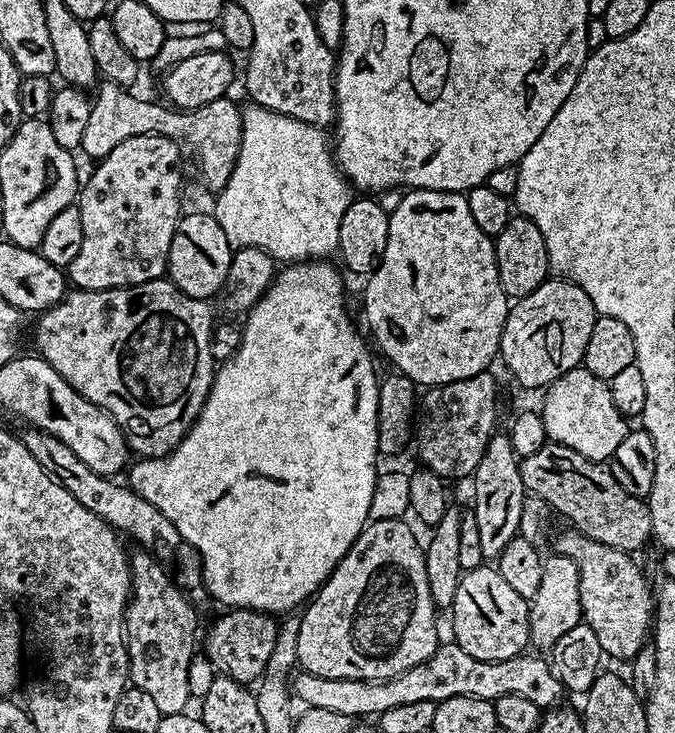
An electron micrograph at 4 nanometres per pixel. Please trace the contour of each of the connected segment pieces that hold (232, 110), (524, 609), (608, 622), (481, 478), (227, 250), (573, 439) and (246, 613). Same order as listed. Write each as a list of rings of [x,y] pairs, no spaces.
[[[105,79],[97,85],[95,92],[85,133],[82,134],[81,153],[84,152],[94,158],[93,160],[101,160],[126,138],[160,135],[176,143],[183,143],[192,150],[200,176],[212,193],[218,194],[225,188],[230,174],[233,173],[241,146],[242,110],[231,101],[231,97],[214,99],[206,106],[191,110],[181,110],[162,102],[158,104],[138,98],[129,89]]]
[[[481,566],[467,569],[458,582],[458,590],[454,594],[454,602],[450,609],[452,615],[452,632],[454,642],[467,654],[484,660],[502,660],[514,658],[529,647],[528,639],[528,605],[512,587],[502,579],[495,566]]]
[[[567,530],[556,540],[555,551],[562,556],[569,556],[578,566],[580,579],[580,614],[583,623],[594,630],[605,657],[613,656],[616,660],[629,662],[638,654],[641,647],[649,643],[650,629],[654,624],[654,592],[648,589],[648,580],[640,573],[633,557],[622,550],[614,550],[614,546],[602,546],[602,542],[594,542],[594,538],[586,538],[575,530]]]
[[[493,434],[488,439],[485,453],[478,462],[476,471],[470,477],[472,483],[472,504],[470,510],[478,522],[478,543],[482,545],[485,561],[495,561],[510,542],[519,533],[519,519],[522,518],[522,508],[526,493],[520,460],[514,446],[510,446],[507,434]]]
[[[192,212],[181,215],[176,223],[174,238],[170,238],[170,254],[168,255],[167,279],[182,294],[190,294],[190,298],[211,301],[216,291],[223,289],[228,283],[228,272],[232,268],[233,249],[226,242],[226,234],[222,226],[218,226],[215,215],[204,212]]]
[[[583,366],[562,374],[562,378],[548,385],[543,396],[542,415],[549,441],[570,446],[570,450],[578,450],[578,454],[591,460],[608,462],[614,450],[618,450],[618,442],[630,430],[629,421],[614,406],[614,398],[610,398],[607,383]]]
[[[234,608],[225,613],[225,616],[213,622],[208,637],[205,640],[203,637],[203,655],[208,657],[219,675],[245,686],[252,686],[252,683],[255,685],[263,677],[270,662],[270,654],[274,654],[274,642],[280,633],[277,617],[252,612],[248,608]]]

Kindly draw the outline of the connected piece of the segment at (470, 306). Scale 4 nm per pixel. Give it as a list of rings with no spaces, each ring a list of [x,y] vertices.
[[[408,190],[403,193],[398,206],[391,209],[389,215],[389,237],[386,238],[385,252],[381,254],[379,263],[367,277],[368,285],[364,288],[364,320],[372,331],[378,347],[384,351],[384,356],[393,364],[395,371],[408,376],[416,386],[433,386],[458,382],[472,375],[485,371],[493,359],[497,359],[500,351],[500,339],[504,323],[508,317],[510,297],[502,290],[502,282],[498,278],[498,262],[496,261],[496,246],[493,237],[478,230],[474,217],[470,215],[467,195],[463,192],[439,192],[438,190]]]

